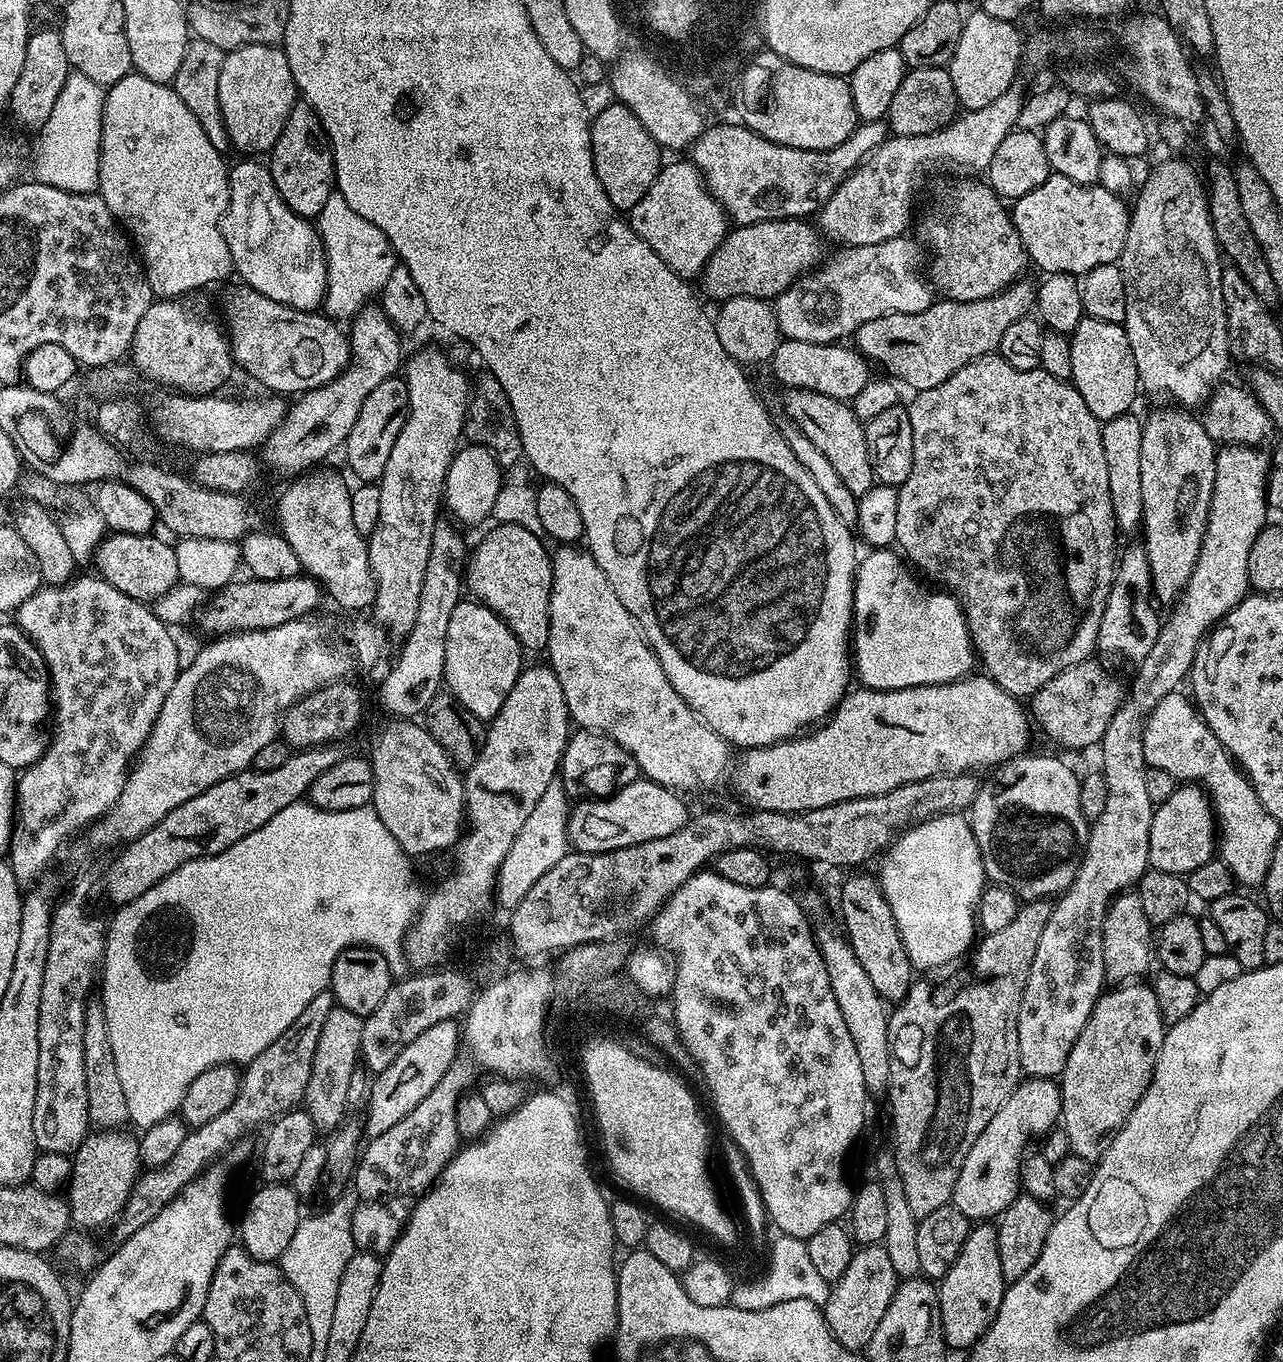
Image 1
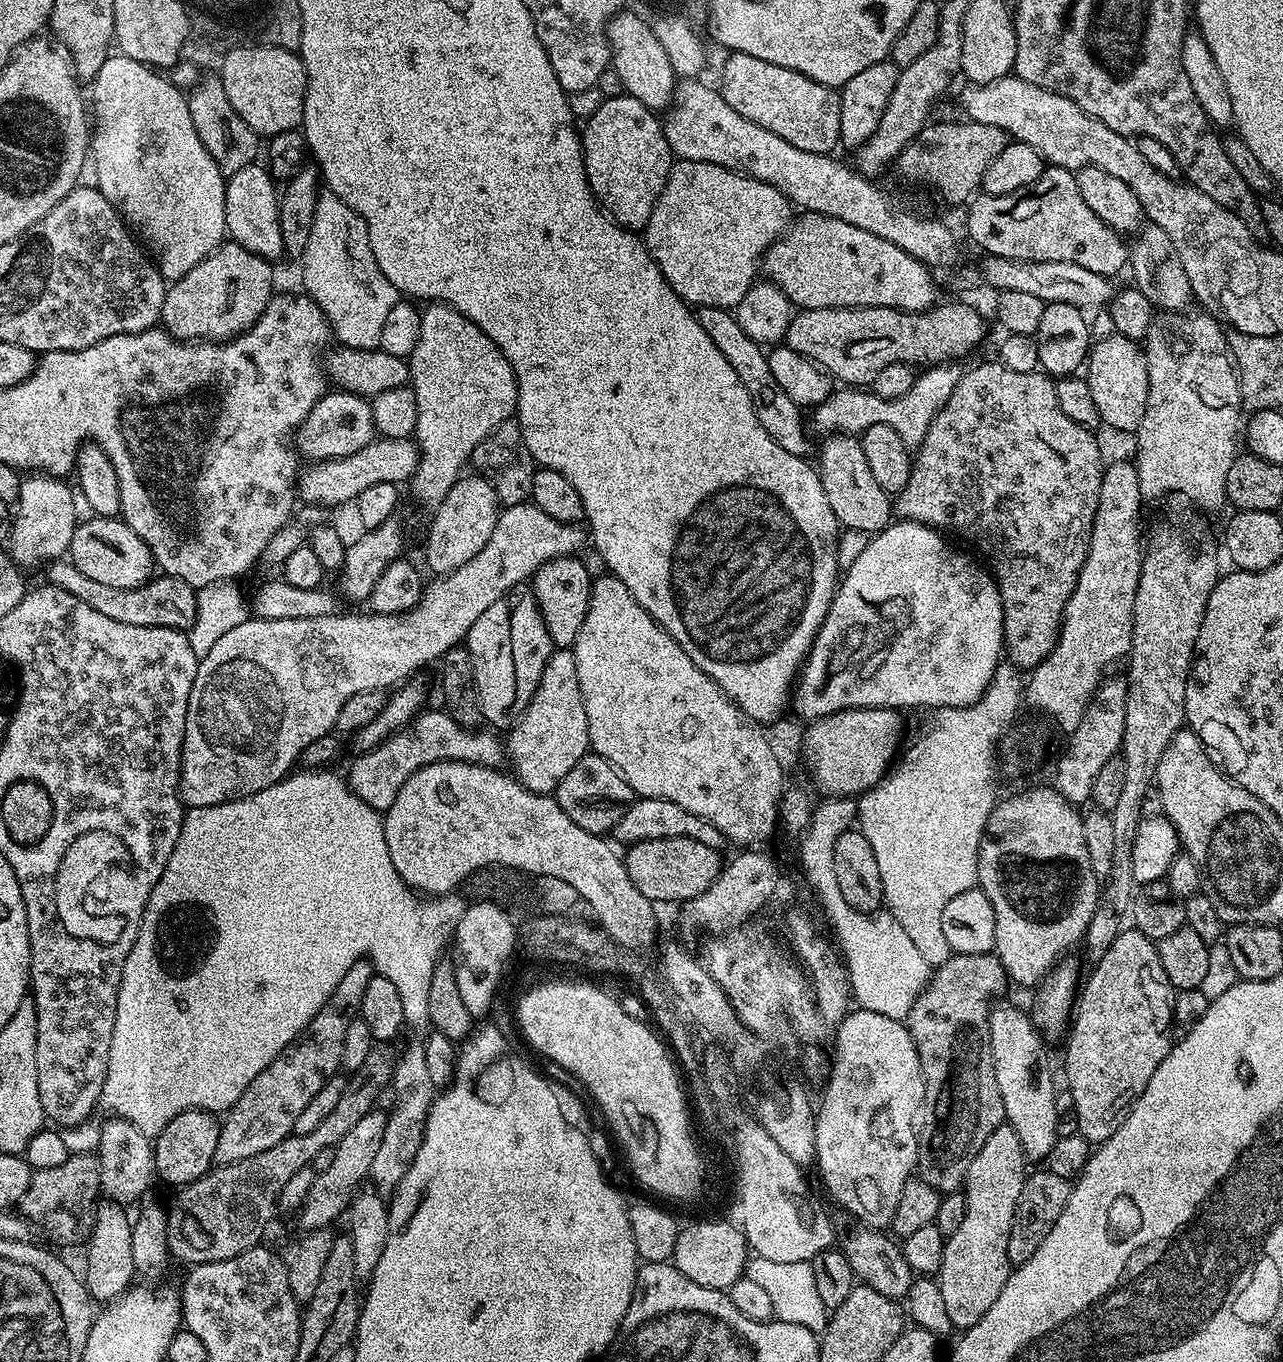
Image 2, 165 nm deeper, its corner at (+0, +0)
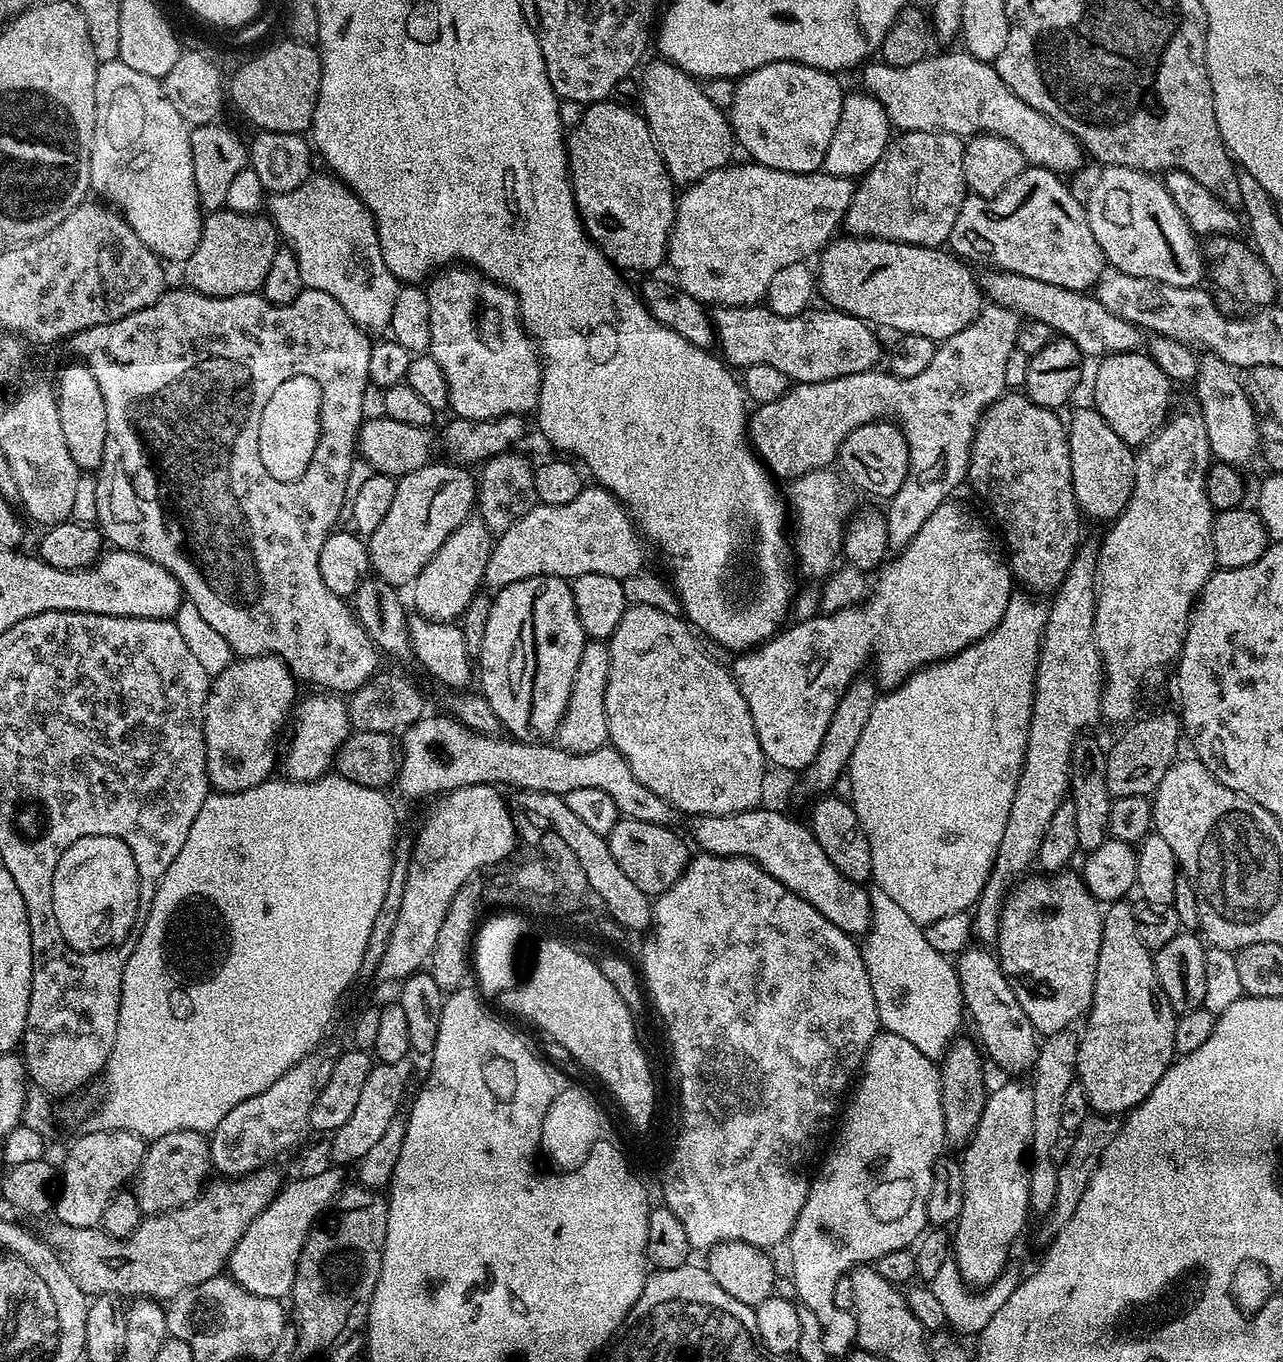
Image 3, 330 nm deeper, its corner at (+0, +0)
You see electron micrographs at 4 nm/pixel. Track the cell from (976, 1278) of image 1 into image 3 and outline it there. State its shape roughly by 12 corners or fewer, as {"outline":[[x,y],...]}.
{"outline":[[987,1093],[963,1149],[952,1256],[983,1290],[1030,1217],[1034,1094]]}

